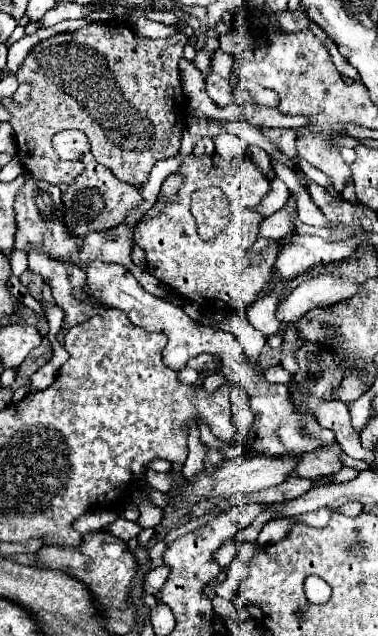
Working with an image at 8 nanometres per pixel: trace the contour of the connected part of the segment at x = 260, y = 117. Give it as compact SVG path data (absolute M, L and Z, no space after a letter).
M251 104L243 106L243 118L249 124L255 126L269 126L269 128L299 128L299 126L309 126L309 120L305 116L285 116L279 110L271 110L265 106L259 106L257 110Z

